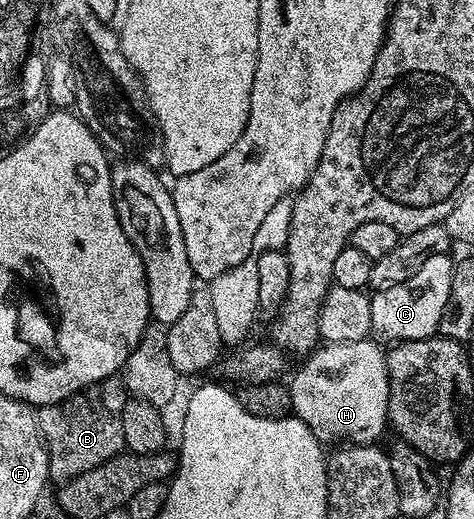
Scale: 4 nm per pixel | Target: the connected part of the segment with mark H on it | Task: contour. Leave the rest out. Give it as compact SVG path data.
M360 340L357 343L326 343L306 357L304 364L289 381L288 390L292 398L292 413L297 415L315 434L317 440L328 444L341 440L345 444L374 444L384 428L388 427L390 384L386 372L386 353L376 341Z

